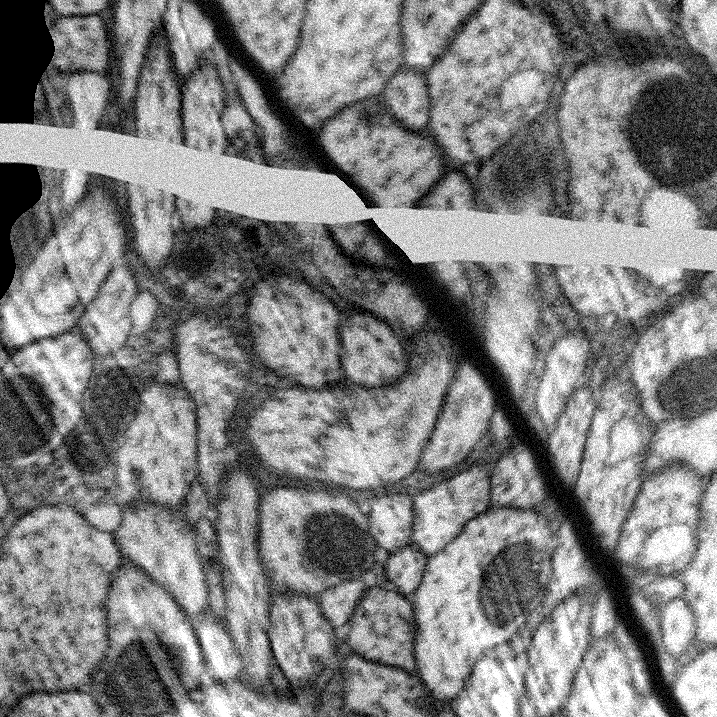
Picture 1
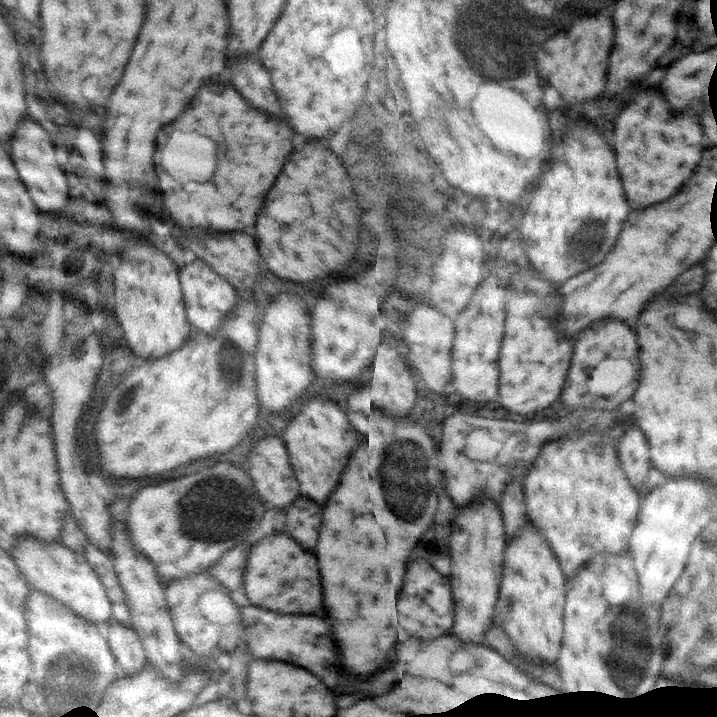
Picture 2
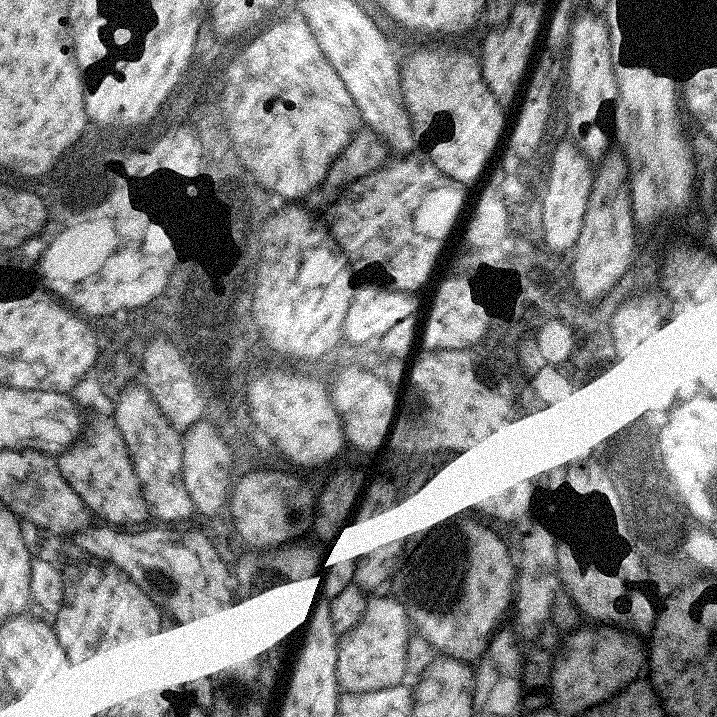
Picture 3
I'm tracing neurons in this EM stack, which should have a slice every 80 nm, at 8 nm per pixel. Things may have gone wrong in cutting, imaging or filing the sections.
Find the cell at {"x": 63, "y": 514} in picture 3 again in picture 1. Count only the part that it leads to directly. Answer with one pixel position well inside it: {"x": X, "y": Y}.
{"x": 670, "y": 499}

